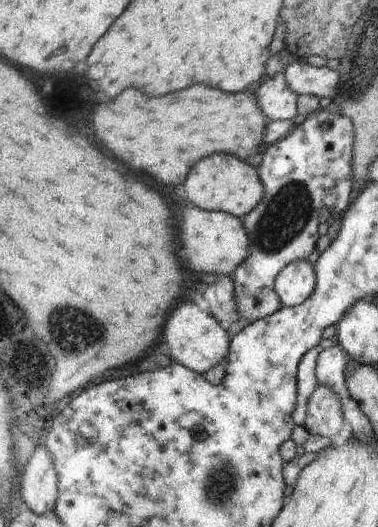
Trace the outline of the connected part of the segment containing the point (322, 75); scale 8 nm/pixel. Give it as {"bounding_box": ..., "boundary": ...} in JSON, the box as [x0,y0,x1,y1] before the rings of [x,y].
{"bounding_box":[283,58,339,101],"boundary":[[[293,58],[283,76],[295,95],[327,97],[331,101],[337,98],[339,74],[327,67],[316,68],[303,59]]]}

